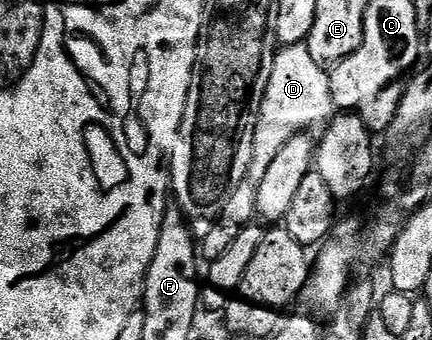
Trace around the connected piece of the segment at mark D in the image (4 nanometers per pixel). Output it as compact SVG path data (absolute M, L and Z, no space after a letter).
M307 44L281 48L274 59L274 71L270 75L270 83L262 99L247 180L258 183L262 175L270 171L270 163L274 163L274 155L278 155L278 151L282 151L286 143L312 131L308 129L314 128L315 125L327 126L333 116L334 106L330 95L328 73L321 65L314 63L314 59L310 59Z

